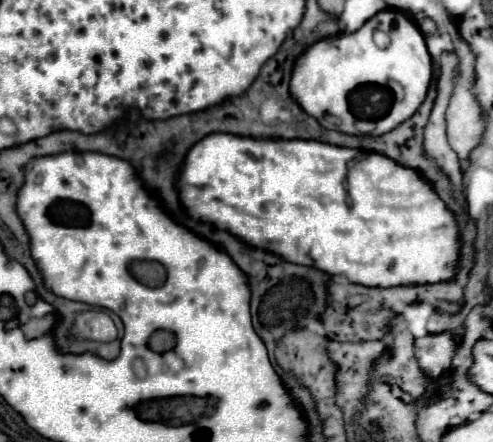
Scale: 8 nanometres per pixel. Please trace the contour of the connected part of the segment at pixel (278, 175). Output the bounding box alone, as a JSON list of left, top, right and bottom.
[176,132,458,286]

